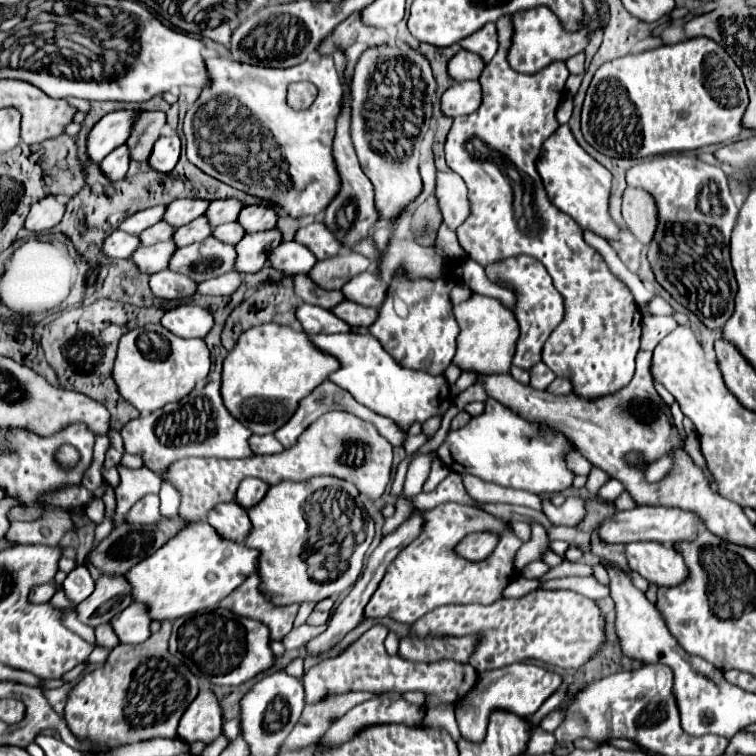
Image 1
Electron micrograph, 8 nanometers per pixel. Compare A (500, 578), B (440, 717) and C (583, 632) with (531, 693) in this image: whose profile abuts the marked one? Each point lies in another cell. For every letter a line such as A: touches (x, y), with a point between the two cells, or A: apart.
A: apart
B: touches (456, 723)
C: touches (501, 666)

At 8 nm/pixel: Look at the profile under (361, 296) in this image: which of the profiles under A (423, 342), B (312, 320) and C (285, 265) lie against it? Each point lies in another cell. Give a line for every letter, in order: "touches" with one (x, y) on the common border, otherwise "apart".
A: touches (385, 295)
B: apart
C: apart

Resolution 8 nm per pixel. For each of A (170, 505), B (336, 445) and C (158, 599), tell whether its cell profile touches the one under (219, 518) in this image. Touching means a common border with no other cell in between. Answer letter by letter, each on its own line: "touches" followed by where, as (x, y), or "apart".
A: apart
B: touches (217, 504)
C: touches (219, 533)

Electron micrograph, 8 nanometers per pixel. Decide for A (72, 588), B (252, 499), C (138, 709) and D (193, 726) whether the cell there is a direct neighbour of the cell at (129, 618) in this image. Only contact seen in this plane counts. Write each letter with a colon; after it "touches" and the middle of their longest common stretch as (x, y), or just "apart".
A: apart
B: apart
C: touches (135, 643)
D: apart

